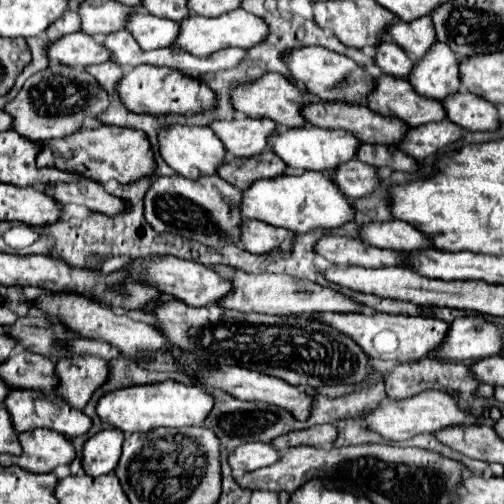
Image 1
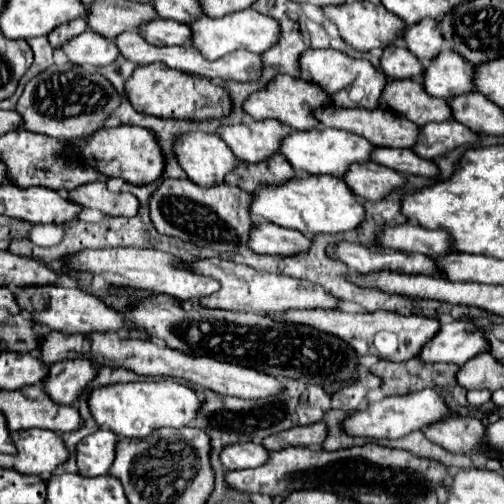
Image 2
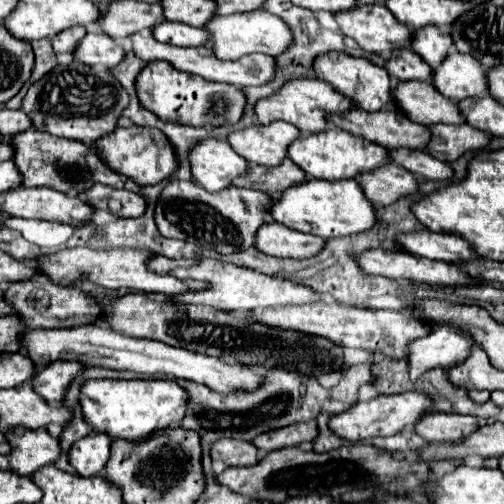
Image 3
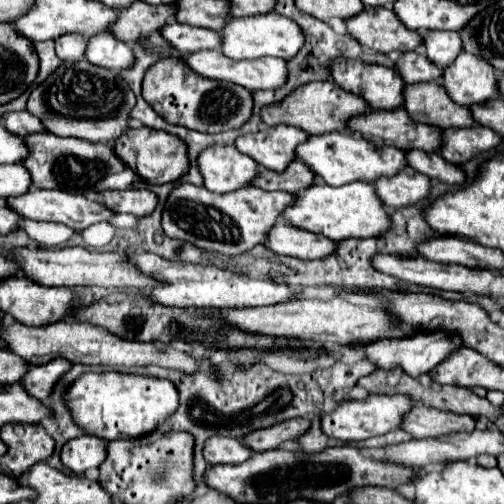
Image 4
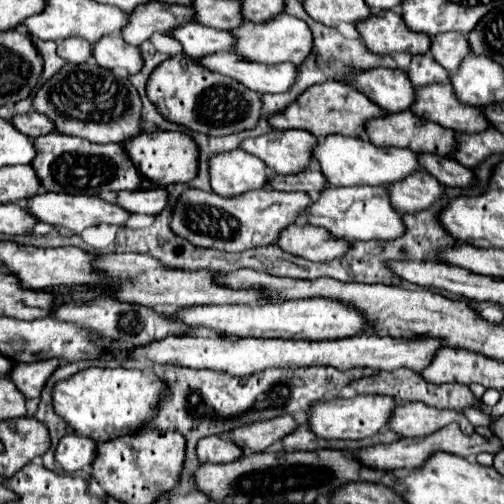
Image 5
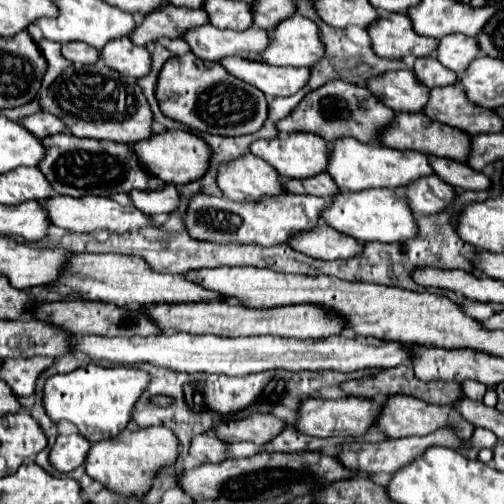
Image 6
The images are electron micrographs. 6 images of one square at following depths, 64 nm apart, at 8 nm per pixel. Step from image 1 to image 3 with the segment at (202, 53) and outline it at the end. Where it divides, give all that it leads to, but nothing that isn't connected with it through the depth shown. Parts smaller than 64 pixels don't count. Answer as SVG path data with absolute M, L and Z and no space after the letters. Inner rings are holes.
M256 10L248 14L216 16L212 22L208 22L206 30L212 34L214 52L220 60L238 60L240 56L254 54L254 52L262 52L276 58L284 54L286 48L292 44L292 30L288 28L288 24L284 24L284 20L264 10Z

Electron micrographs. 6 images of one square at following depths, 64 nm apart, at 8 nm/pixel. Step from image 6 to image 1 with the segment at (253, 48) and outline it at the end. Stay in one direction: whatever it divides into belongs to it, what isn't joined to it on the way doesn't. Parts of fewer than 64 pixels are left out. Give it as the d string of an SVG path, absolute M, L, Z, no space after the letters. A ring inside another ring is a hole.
M136 12L130 16L126 30L134 34L134 38L144 50L152 50L152 48L164 48L174 44L176 36L180 34L180 24L152 14Z

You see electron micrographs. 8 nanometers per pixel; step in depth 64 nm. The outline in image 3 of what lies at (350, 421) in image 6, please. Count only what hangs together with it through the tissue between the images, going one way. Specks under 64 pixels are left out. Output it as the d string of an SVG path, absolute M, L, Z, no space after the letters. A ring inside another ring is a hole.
M404 392L404 394L396 394L396 396L378 396L374 400L368 402L356 402L354 406L350 406L348 410L344 410L342 414L334 414L328 420L328 428L350 442L360 442L372 436L392 436L404 428L410 428L416 424L416 420L420 418L420 414L434 410L430 398L426 394L420 392Z

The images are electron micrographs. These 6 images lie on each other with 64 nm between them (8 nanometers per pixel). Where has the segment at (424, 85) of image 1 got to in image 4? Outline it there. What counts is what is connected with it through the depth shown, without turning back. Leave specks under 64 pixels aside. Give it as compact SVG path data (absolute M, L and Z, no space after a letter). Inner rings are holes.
M462 52L452 66L448 66L442 74L444 88L450 98L460 106L482 104L484 100L500 98L496 70L480 56L472 56Z

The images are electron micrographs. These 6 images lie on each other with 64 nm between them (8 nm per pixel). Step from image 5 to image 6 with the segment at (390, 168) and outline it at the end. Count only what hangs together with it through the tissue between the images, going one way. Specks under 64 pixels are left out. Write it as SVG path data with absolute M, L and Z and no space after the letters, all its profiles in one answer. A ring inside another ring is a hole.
M342 138L332 144L332 158L328 164L328 170L334 178L334 182L340 186L340 190L354 190L360 192L364 188L402 188L408 186L412 180L432 176L434 170L430 166L430 160L426 154L416 150L396 150L388 146L374 146L364 144L354 138Z

